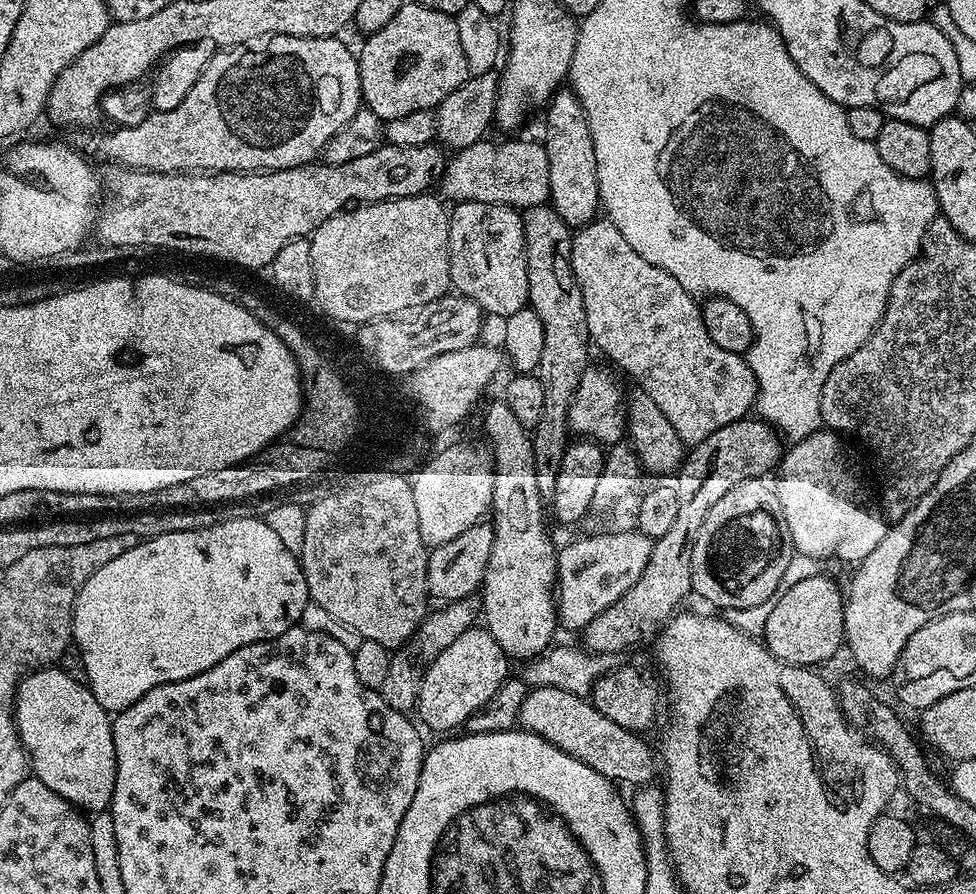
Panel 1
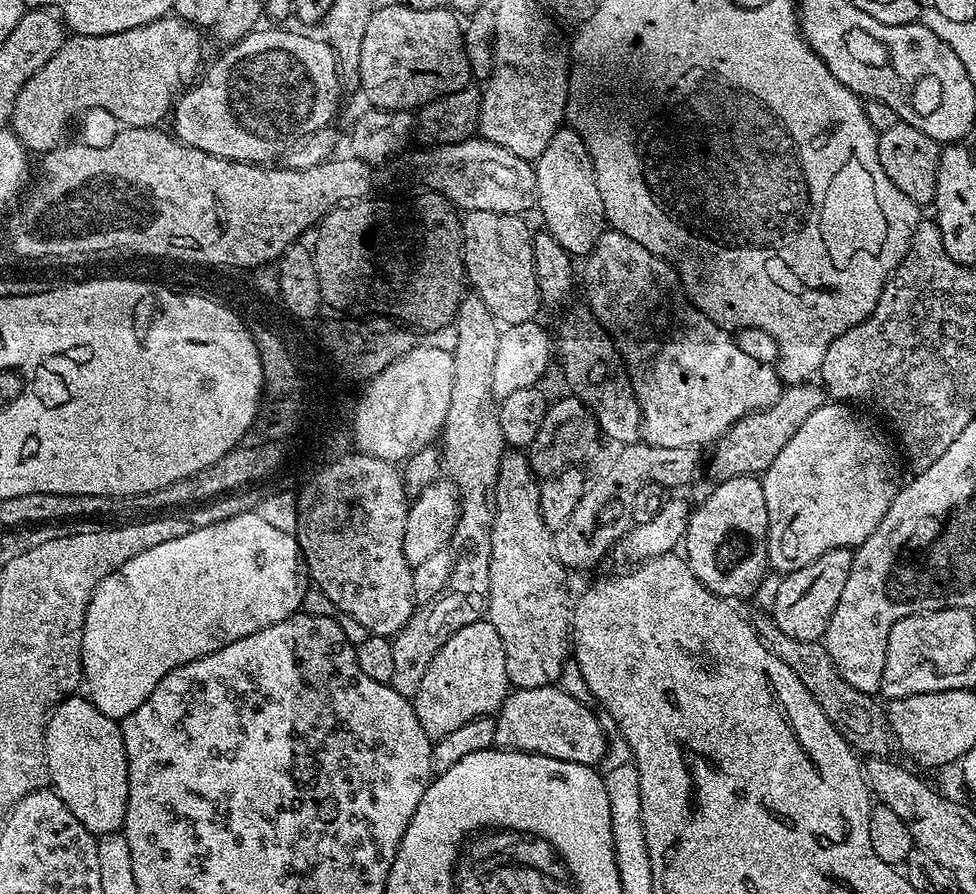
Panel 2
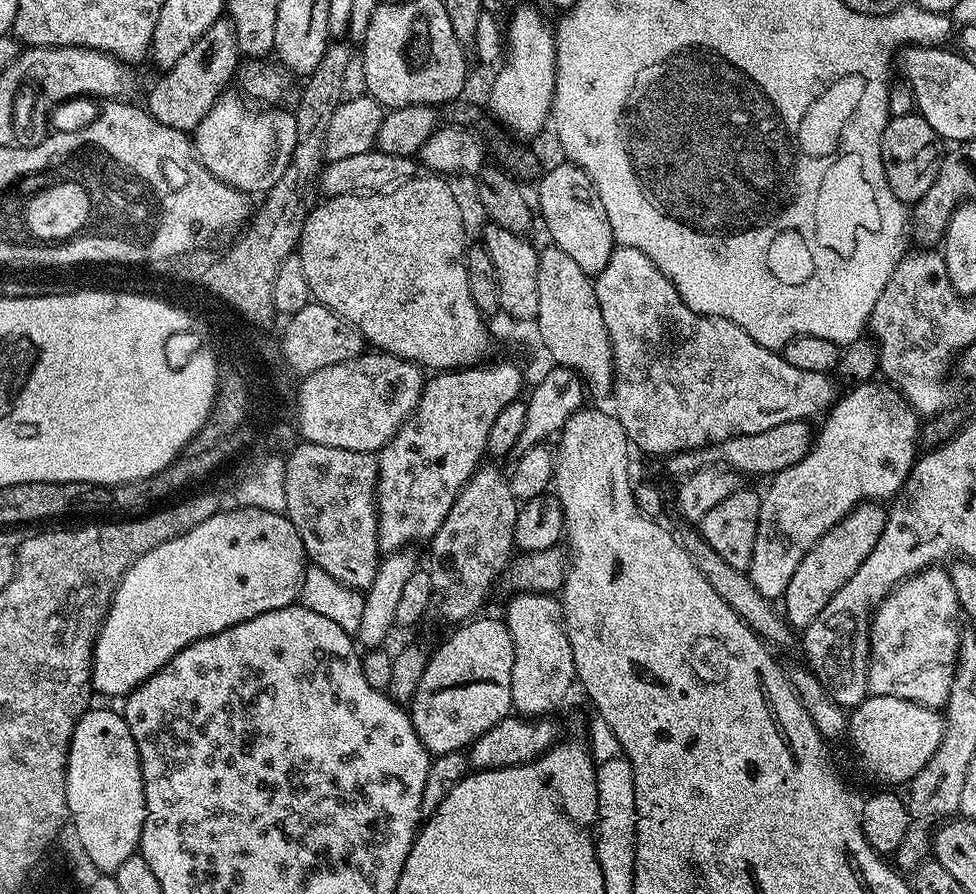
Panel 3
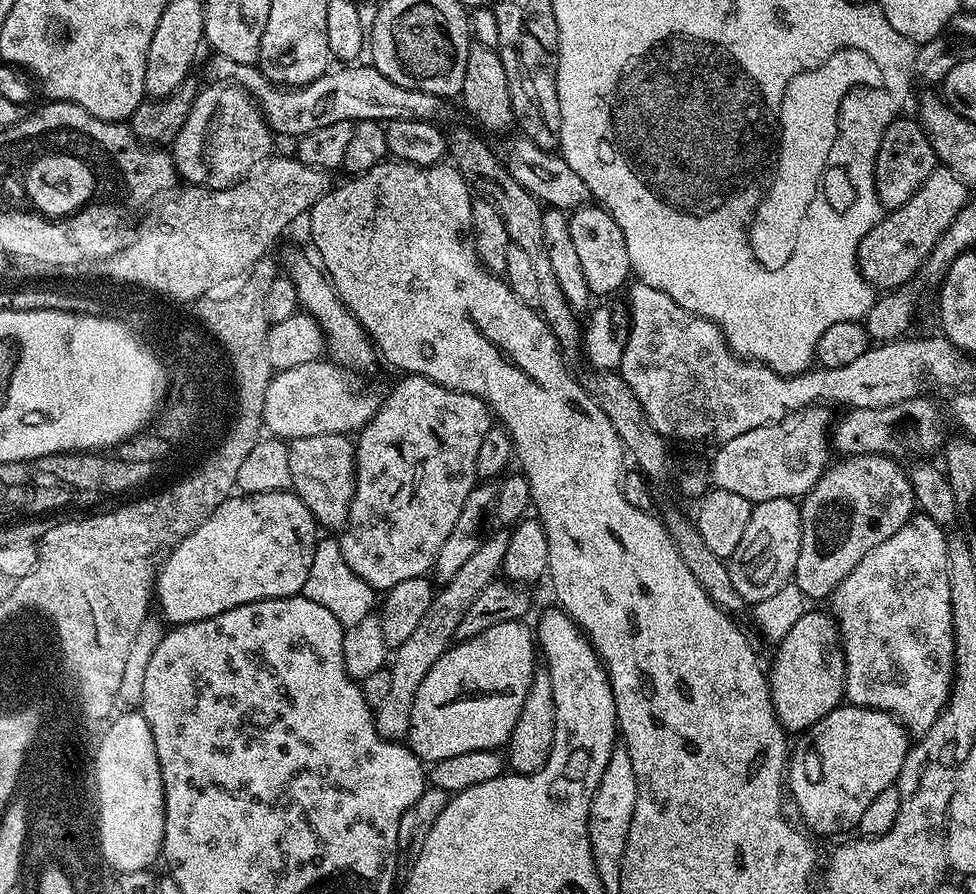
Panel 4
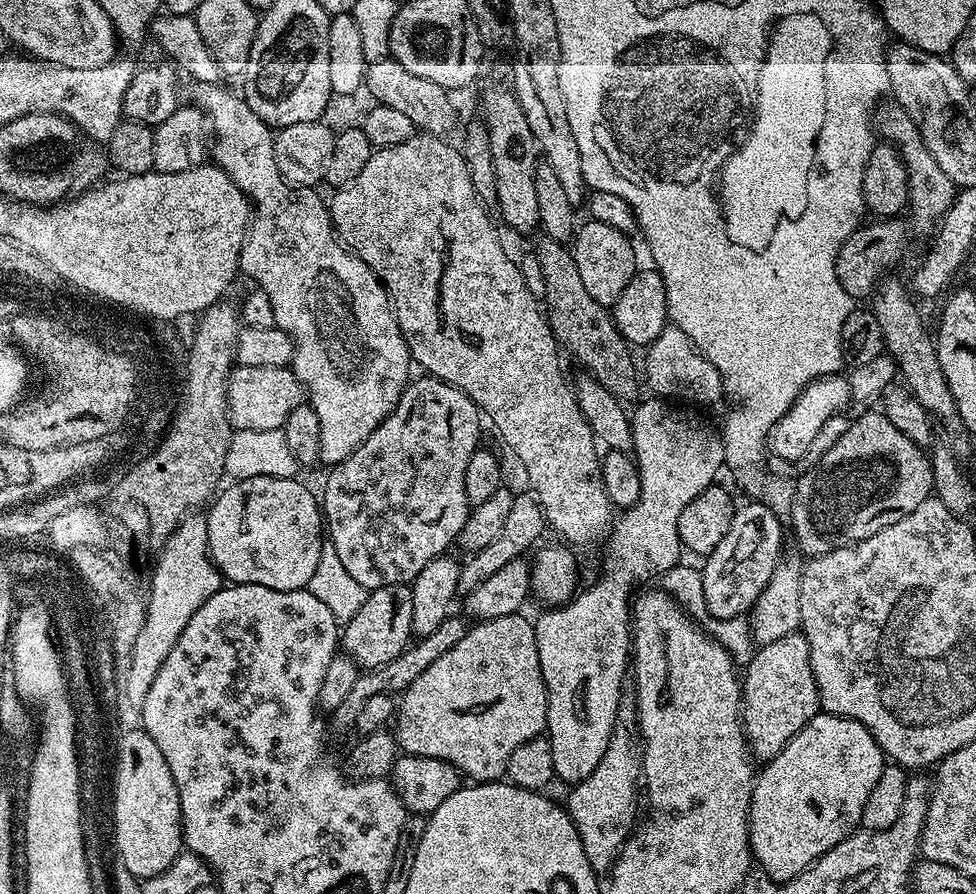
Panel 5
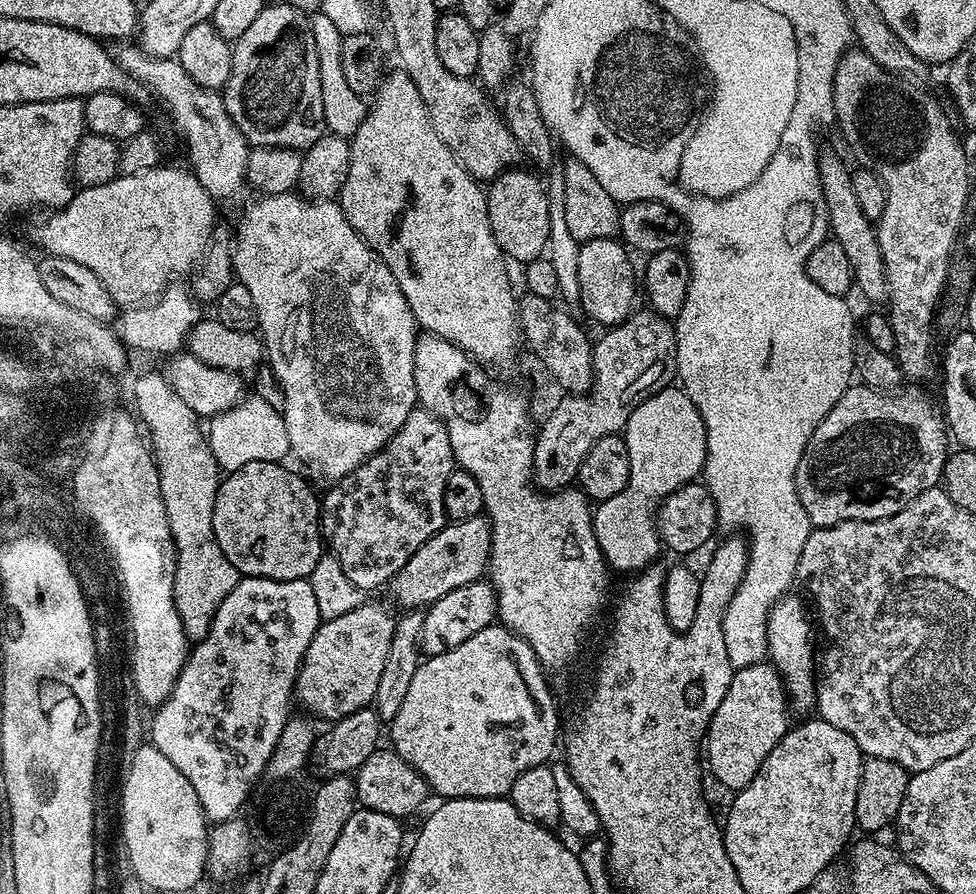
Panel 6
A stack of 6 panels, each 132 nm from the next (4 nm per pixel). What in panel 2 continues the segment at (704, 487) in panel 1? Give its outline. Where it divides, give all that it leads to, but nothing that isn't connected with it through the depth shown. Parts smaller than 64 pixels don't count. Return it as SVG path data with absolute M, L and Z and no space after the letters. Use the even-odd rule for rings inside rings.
M805 382L785 387L780 393L778 402L768 407L766 411L755 412L740 419L731 427L726 435L718 440L713 447L712 458L706 464L706 474L713 479L713 483L720 483L732 477L747 475L761 475L769 468L771 462L778 458L779 452L786 447L786 442L794 438L794 433L826 403L824 385L820 382Z

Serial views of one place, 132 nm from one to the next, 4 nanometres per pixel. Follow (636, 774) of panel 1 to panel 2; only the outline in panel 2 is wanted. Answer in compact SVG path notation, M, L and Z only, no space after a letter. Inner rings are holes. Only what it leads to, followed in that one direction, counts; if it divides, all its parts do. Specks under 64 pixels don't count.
M559 686L509 691L495 717L494 745L505 752L529 752L571 764L599 765L606 754L609 733L587 704L576 701Z

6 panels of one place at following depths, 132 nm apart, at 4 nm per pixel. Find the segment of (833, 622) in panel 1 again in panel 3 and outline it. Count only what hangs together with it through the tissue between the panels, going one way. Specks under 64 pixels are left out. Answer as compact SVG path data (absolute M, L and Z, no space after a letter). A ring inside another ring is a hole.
M879 503L859 504L849 516L842 518L808 551L806 558L794 570L794 578L790 578L790 586L786 586L782 597L782 610L793 629L803 630L826 610L826 602L854 578L858 566L870 558L870 550L878 546L878 538L882 538L882 530L888 521L887 511Z

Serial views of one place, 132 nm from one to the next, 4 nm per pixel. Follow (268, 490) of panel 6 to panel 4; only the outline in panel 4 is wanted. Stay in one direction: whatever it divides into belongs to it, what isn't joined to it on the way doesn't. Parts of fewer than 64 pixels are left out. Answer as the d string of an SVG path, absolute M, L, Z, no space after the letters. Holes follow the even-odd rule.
M291 490L229 496L198 530L165 556L157 571L156 588L168 588L176 607L165 610L167 623L189 624L246 602L303 593L317 539L316 520L306 510L306 502Z

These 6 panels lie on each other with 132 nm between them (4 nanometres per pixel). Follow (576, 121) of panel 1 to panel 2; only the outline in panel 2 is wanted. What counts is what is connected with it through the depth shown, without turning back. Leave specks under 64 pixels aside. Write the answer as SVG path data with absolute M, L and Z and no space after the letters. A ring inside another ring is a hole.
M562 126L550 138L546 150L534 161L536 169L536 203L535 207L540 208L540 216L544 219L543 227L566 250L573 258L587 257L588 253L594 250L598 238L606 230L604 219L604 207L602 206L602 194L598 194L598 182L596 171L592 165L592 155L584 145L584 140L577 135L575 128Z

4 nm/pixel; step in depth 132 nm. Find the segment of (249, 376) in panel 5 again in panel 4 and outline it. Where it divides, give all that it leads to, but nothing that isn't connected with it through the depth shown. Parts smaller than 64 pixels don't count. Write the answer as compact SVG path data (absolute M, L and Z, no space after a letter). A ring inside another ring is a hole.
M328 358L279 369L264 394L263 427L285 442L310 438L310 434L359 433L380 409L382 396L356 376L359 375L333 364Z

